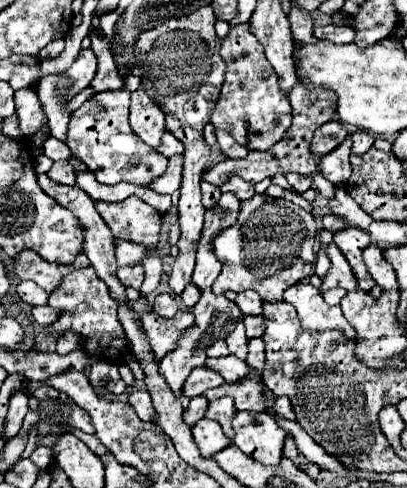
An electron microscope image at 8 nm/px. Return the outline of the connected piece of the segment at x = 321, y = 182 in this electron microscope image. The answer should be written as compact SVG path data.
M321 173L311 175L311 179L313 179L313 187L315 187L323 197L331 197L331 195L333 195L333 189L329 189L329 185L333 185L333 183L329 183Z

